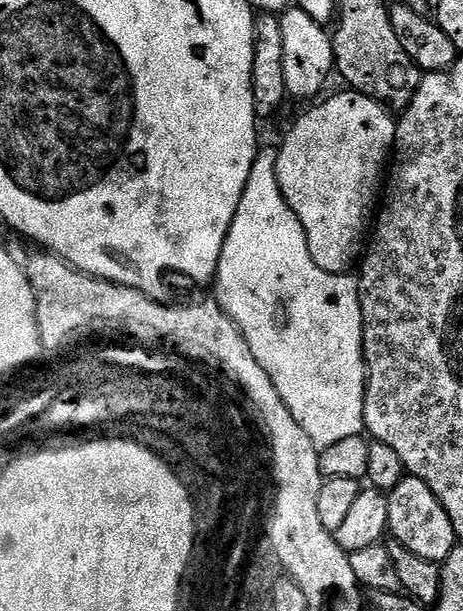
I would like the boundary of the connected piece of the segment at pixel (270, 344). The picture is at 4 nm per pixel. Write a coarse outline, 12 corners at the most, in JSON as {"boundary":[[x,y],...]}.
{"boundary":[[253,161],[217,302],[322,449],[365,431],[358,278]]}

